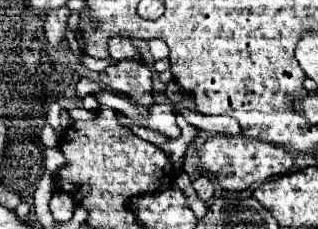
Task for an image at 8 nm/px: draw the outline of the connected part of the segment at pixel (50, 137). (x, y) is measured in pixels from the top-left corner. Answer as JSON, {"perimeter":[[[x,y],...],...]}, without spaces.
{"perimeter":[[[46,123],[41,129],[40,140],[45,147],[54,147],[54,145],[59,144],[60,137],[56,134],[53,128],[48,123]]]}

